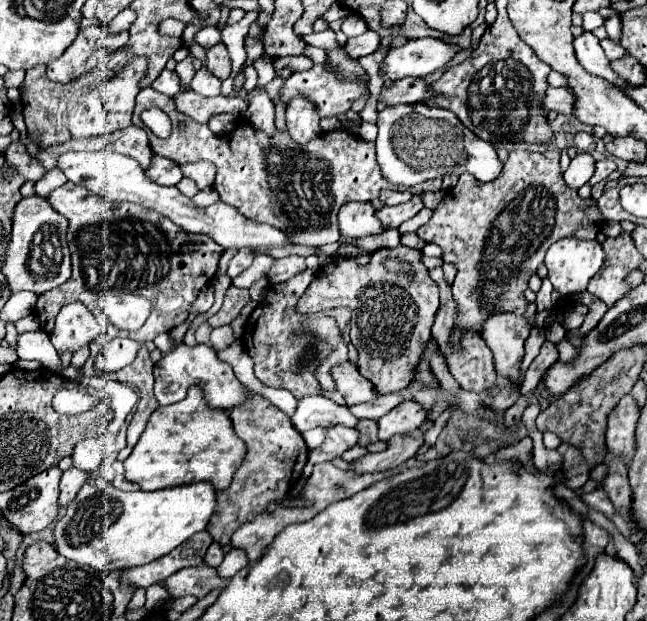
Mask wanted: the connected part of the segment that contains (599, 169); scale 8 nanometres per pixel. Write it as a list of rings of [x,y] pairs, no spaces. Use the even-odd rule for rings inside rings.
[[[603,158],[603,160],[597,160],[595,162],[595,174],[593,174],[593,178],[589,180],[589,184],[591,186],[595,186],[597,182],[601,182],[601,180],[605,180],[611,172],[615,172],[617,170],[617,164],[611,160],[611,158]]]

